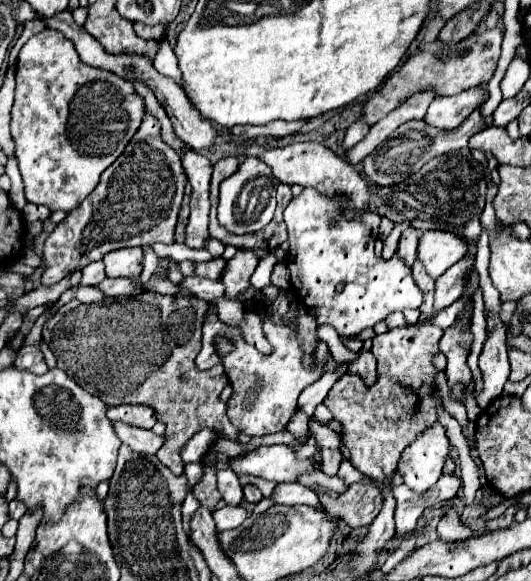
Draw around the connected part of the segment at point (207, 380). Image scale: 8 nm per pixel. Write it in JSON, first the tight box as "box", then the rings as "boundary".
{"box":[42,291,238,475],"boundary":[[[144,291],[134,297],[108,297],[108,305],[90,303],[78,305],[74,311],[66,315],[54,315],[44,327],[42,337],[44,343],[52,349],[58,359],[58,367],[64,369],[80,387],[88,393],[100,397],[108,407],[114,405],[148,405],[158,413],[158,421],[166,425],[166,441],[156,457],[174,473],[180,475],[184,471],[184,463],[180,459],[180,449],[186,441],[202,431],[212,429],[220,433],[224,439],[238,441],[238,429],[226,417],[226,405],[220,401],[220,391],[226,387],[228,377],[224,369],[208,369],[198,371],[194,367],[194,357],[200,351],[202,337],[202,321],[208,309],[206,301],[198,297],[182,297],[182,295],[158,295]]]}

